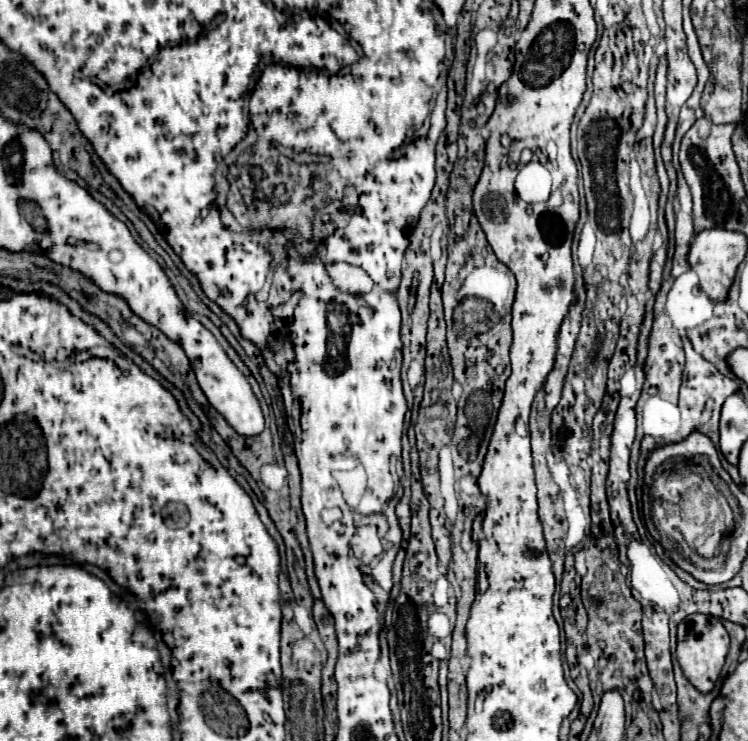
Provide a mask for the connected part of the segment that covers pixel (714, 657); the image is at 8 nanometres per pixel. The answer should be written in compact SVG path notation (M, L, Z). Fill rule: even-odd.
M690 614L678 624L678 646L676 646L676 658L678 664L684 672L684 676L700 690L700 692L710 692L714 688L714 682L718 680L724 658L730 648L730 638L722 622L714 616L706 614Z

